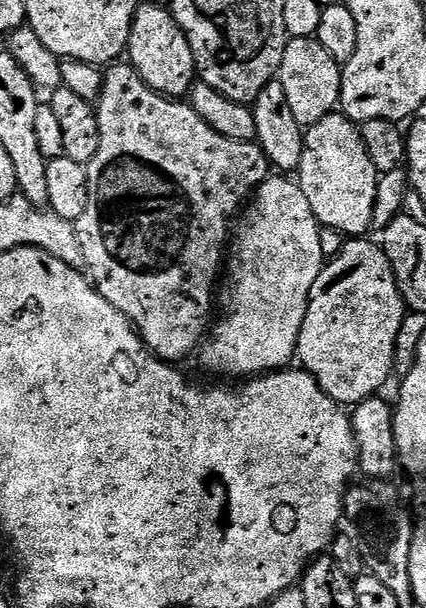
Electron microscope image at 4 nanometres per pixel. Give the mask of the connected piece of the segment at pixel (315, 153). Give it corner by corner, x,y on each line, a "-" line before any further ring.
335,113
324,116
319,123
309,127
305,136
304,157
296,172
296,182
301,185
304,197
308,197
312,213
322,227
336,229
344,237
365,236
366,230
374,227
374,206
380,176
372,165
372,157
368,157
368,149
364,149
361,130
345,115

